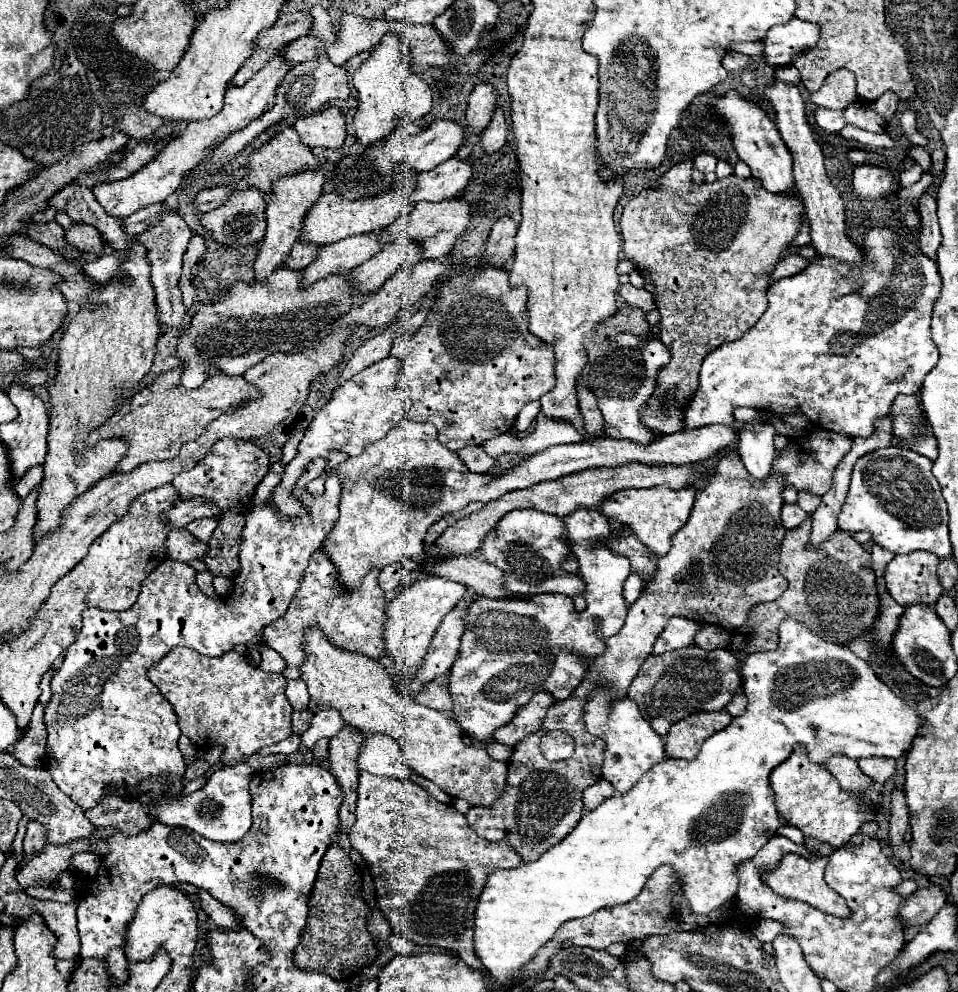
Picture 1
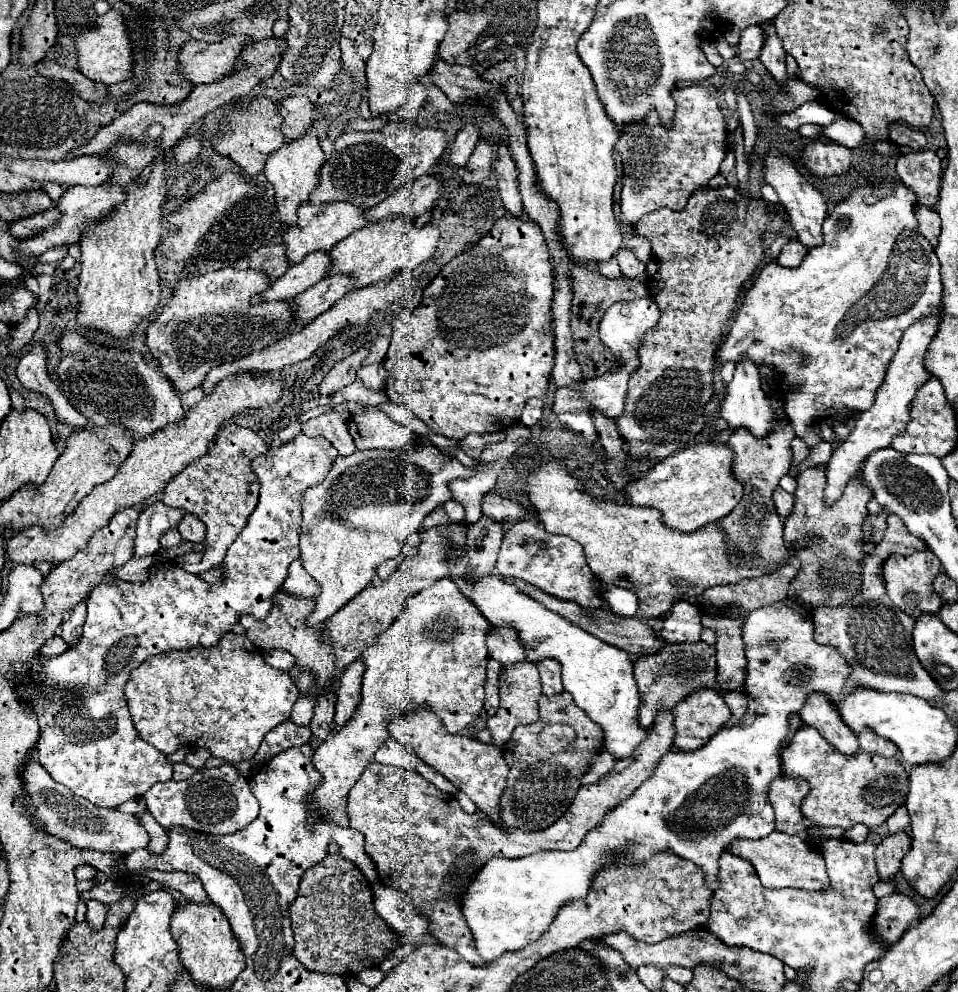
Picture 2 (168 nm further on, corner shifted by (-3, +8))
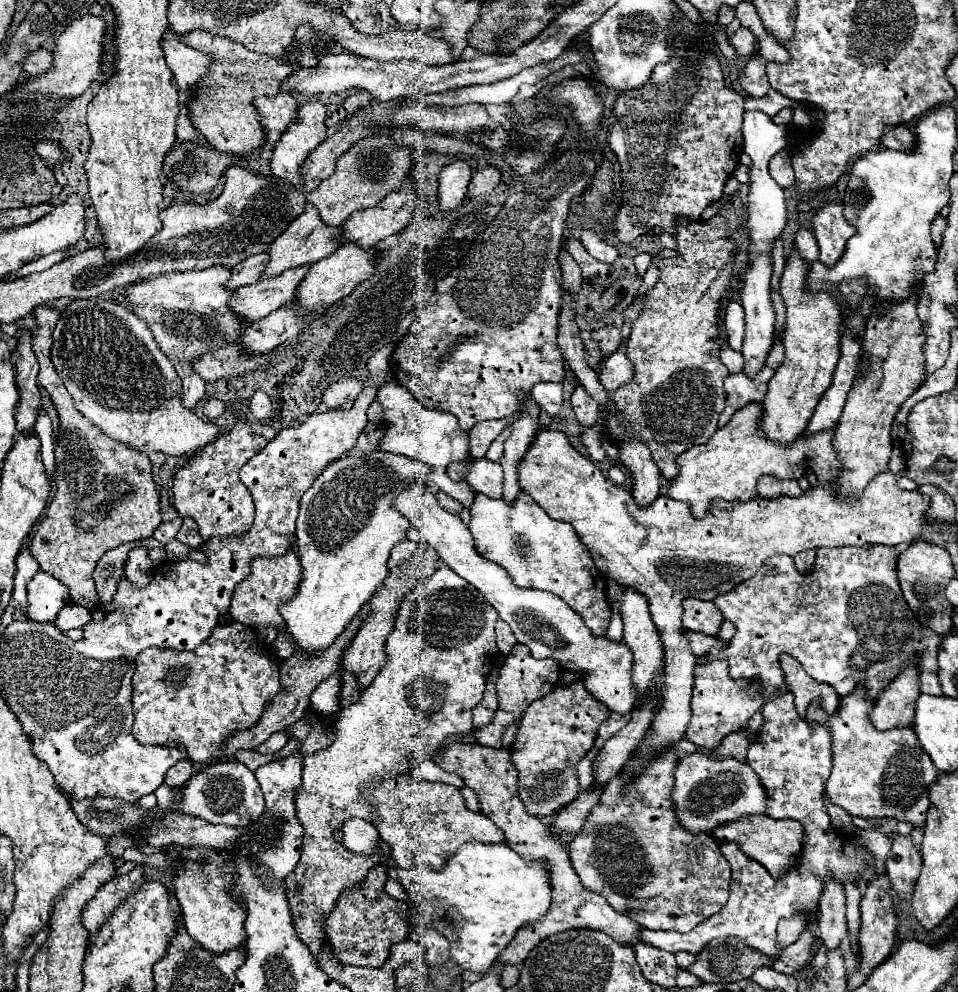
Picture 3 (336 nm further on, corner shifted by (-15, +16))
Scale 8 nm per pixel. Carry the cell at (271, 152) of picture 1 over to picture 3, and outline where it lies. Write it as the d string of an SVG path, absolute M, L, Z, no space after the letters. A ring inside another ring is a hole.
M202 30L182 34L180 42L202 50L212 60L204 80L194 84L192 98L188 102L188 120L194 124L194 128L222 152L250 154L262 148L264 128L258 120L258 112L252 106L252 100L256 96L276 96L280 92L280 80L284 80L292 68L282 60L272 60L270 56L248 52L238 42L210 36Z

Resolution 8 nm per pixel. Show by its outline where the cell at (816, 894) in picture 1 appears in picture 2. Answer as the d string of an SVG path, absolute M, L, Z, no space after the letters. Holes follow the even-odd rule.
M772 832L760 840L736 840L734 844L730 844L730 850L736 856L742 856L744 860L750 860L754 864L754 870L766 888L804 888L820 892L826 892L830 888L820 850L796 836Z

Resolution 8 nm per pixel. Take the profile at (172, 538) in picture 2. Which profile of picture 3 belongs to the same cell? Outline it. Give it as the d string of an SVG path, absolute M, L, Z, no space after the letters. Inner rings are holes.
M174 518L170 522L162 522L154 532L154 540L158 540L160 544L168 544L170 540L174 540L176 532L180 530L180 526L182 526L182 518Z

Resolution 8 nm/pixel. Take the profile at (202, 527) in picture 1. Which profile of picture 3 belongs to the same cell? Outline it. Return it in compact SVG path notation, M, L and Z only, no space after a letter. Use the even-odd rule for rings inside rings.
M184 518L184 524L180 528L180 532L176 534L176 540L178 542L184 542L184 544L190 544L190 546L196 546L200 544L200 534L198 534L198 526L192 518Z

